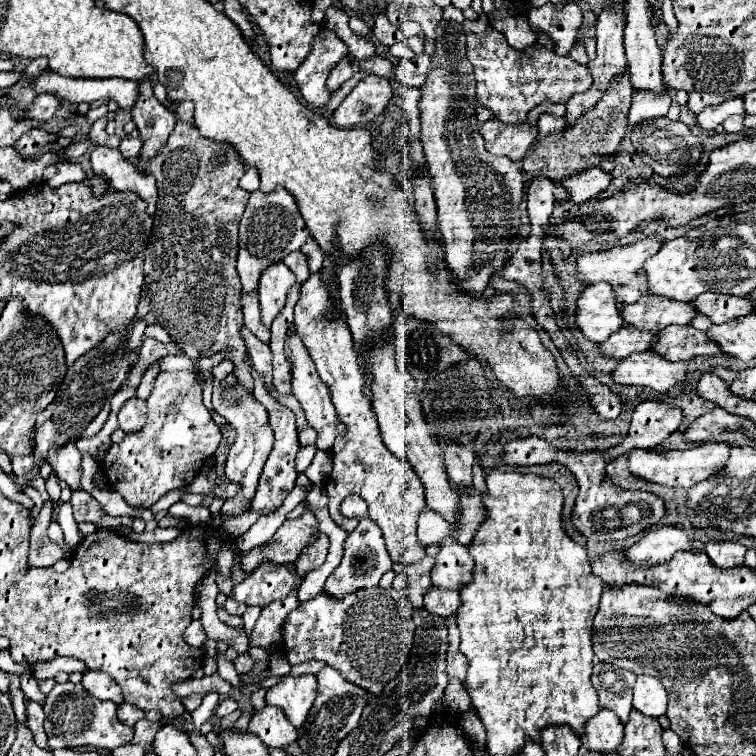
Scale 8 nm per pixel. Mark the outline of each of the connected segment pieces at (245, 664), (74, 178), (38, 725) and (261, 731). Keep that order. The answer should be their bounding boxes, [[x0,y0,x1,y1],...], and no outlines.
[[235,654,255,676],[43,160,87,188],[27,700,49,750],[247,706,297,748]]

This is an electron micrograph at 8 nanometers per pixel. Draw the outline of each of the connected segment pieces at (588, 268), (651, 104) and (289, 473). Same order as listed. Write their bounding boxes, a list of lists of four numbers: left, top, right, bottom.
[[577,236,661,304],[629,90,671,124],[251,372,299,516]]

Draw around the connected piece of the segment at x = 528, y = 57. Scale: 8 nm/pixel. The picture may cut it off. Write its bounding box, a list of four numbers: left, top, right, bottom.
[463,14,593,124]

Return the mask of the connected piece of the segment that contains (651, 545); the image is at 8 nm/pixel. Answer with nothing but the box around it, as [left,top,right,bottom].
[623,526,693,568]

